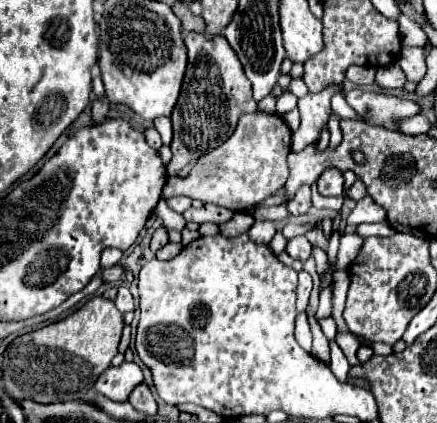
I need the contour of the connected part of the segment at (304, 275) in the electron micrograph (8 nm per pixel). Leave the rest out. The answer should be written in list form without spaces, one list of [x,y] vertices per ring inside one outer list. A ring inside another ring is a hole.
[[[300,272],[300,274],[298,274],[298,288],[296,288],[296,294],[298,294],[296,308],[298,308],[300,312],[306,310],[310,290],[312,290],[312,278],[310,278],[310,274],[308,274],[308,272]]]

